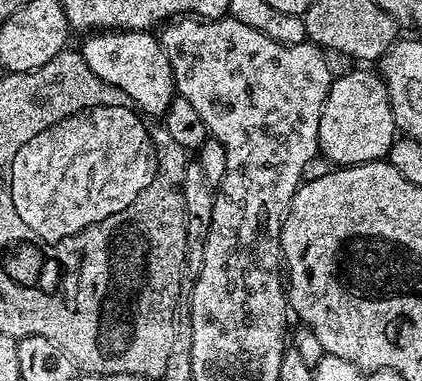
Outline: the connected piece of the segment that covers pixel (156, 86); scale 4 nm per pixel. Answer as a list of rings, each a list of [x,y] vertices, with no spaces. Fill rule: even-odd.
[[[96,31],[79,46],[86,67],[108,85],[118,87],[136,105],[141,113],[152,119],[163,118],[173,97],[176,84],[170,71],[170,59],[162,51],[159,40],[148,31]]]

